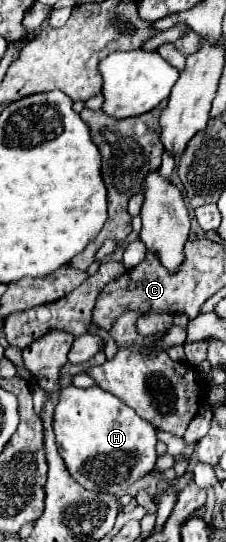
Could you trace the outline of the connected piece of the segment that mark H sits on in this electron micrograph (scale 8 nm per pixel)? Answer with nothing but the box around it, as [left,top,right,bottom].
[52,386,156,494]

